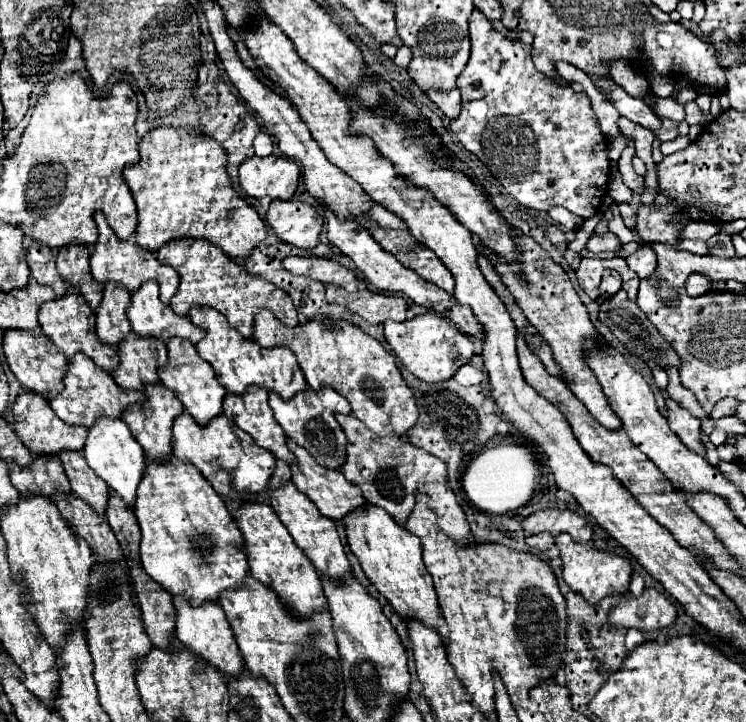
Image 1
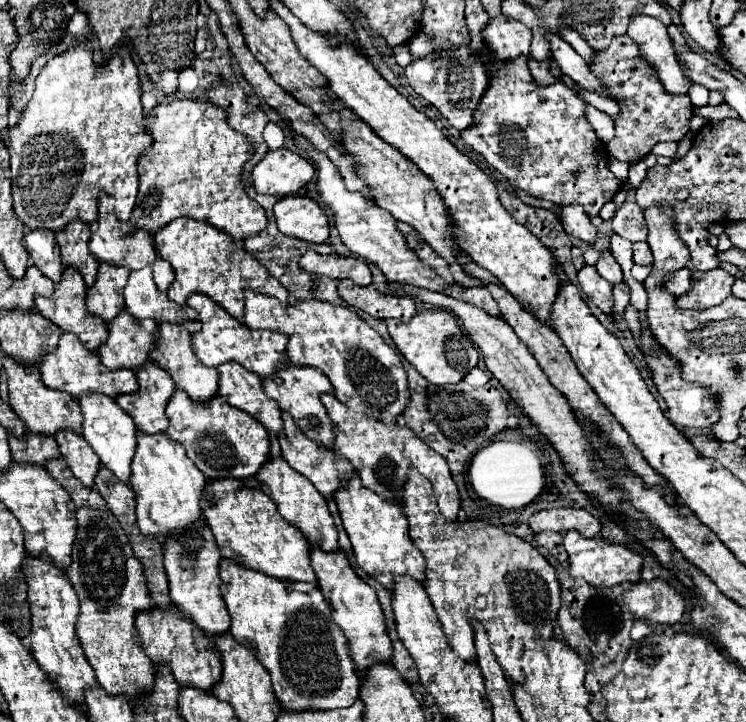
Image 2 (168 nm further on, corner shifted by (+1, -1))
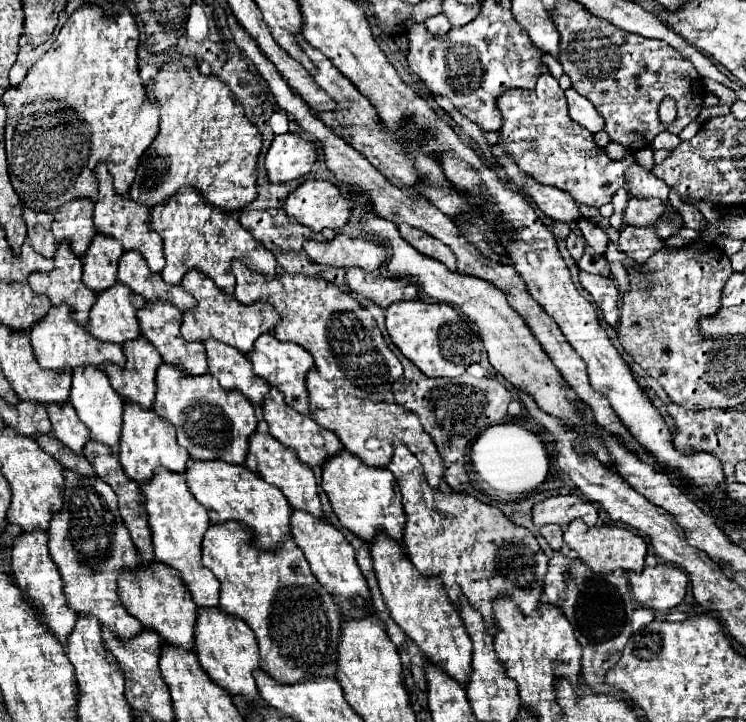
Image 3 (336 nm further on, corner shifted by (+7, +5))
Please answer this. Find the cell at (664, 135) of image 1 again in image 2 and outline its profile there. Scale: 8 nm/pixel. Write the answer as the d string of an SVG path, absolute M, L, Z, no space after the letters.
M628 35L614 37L614 43L610 43L608 47L608 59L594 59L590 63L590 69L602 79L602 83L608 85L612 95L622 99L620 117L614 119L616 135L612 141L606 143L608 151L618 161L632 165L644 159L656 143L680 141L688 133L688 121L692 117L690 97L668 95L654 69L644 59L640 59L638 45Z

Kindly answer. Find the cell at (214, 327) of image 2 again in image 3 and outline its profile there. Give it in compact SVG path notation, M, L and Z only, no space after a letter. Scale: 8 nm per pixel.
M190 269L184 275L182 287L190 291L194 299L198 301L196 307L188 309L188 313L182 313L182 335L188 341L204 341L204 339L214 337L222 343L228 343L240 349L242 353L250 353L254 341L262 333L272 331L276 323L280 321L280 315L276 313L276 309L272 309L272 305L268 303L240 305L240 301L236 301L234 295L224 293L220 287L216 287L216 283L210 277L204 277L204 273L200 273L198 269Z

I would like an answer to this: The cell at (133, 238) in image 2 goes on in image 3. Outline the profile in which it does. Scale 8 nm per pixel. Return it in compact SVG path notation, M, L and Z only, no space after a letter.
M100 163L96 167L96 179L98 179L98 201L96 201L96 209L94 209L96 231L122 241L124 249L140 251L144 255L150 271L160 273L166 265L166 259L164 259L164 251L162 251L162 237L158 233L154 233L154 229L150 227L150 209L136 205L136 201L132 201L128 195L116 193L116 189L112 185L112 175L108 173L106 163Z

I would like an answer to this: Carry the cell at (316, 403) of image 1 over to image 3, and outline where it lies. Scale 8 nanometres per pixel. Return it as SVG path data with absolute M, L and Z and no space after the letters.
M264 333L256 339L256 345L254 345L254 351L248 353L248 359L252 363L252 369L258 377L266 379L270 385L278 387L284 397L286 397L286 403L296 409L298 413L304 413L304 415L310 415L310 409L308 409L308 391L306 391L306 373L314 367L314 359L312 355L296 345L296 343L282 343L278 341L272 333Z

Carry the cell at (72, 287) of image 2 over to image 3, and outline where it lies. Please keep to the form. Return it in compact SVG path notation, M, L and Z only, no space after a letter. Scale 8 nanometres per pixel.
M68 241L60 243L54 255L52 273L32 273L28 283L32 291L44 293L52 305L68 303L76 323L88 323L88 313L96 301L96 293L82 283L82 261L72 253L72 249L68 249Z

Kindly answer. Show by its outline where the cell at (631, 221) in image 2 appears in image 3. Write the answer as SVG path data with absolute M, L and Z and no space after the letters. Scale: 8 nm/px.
M632 197L628 201L624 217L626 217L626 223L632 227L648 227L648 225L656 223L656 217L660 217L662 211L664 211L662 201Z

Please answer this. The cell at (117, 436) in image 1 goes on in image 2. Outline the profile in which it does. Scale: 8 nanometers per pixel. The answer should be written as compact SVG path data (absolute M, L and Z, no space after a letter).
M86 393L80 399L80 409L84 413L84 423L82 423L82 435L86 443L92 447L92 451L98 455L100 463L110 469L122 483L130 483L130 463L136 451L136 439L138 431L134 427L134 421L118 407L118 403L106 395L100 393Z

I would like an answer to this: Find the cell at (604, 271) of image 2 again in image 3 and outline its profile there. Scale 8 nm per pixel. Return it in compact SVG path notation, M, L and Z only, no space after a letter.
M580 217L580 219L576 221L576 225L578 225L578 229L582 231L582 235L586 237L588 245L590 245L598 255L604 255L606 245L608 245L608 235L606 235L596 223L592 223L592 221L584 219L584 217Z

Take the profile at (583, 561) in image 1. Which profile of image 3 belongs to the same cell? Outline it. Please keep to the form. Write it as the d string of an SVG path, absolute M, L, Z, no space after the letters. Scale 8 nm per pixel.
M574 519L568 529L564 531L564 541L570 545L572 551L580 555L580 559L596 573L614 573L616 569L622 571L642 571L644 559L648 551L648 543L644 537L632 529L616 527L616 525L602 525L602 527L588 527L584 521Z

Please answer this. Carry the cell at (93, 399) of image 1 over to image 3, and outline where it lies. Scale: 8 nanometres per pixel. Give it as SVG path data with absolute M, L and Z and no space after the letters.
M52 305L48 309L48 317L44 317L44 321L40 321L40 325L36 325L36 329L30 331L32 335L32 347L36 353L38 363L44 369L60 369L64 365L68 365L70 369L76 369L78 365L94 365L94 367L102 367L106 361L124 365L126 357L122 353L120 345L104 345L104 341L96 341L86 327L78 325L72 317L70 317L70 309L68 305Z

